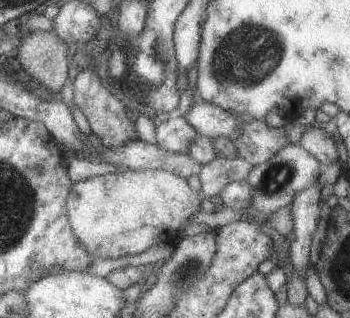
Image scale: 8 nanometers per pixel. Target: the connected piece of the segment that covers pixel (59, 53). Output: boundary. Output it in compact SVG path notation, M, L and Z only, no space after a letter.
M37 31L22 35L23 44L16 50L20 66L31 78L35 78L45 88L51 92L61 92L67 78L69 78L70 45L55 32Z

